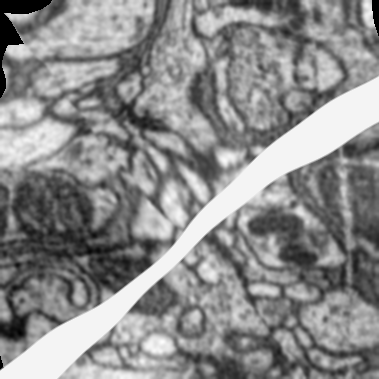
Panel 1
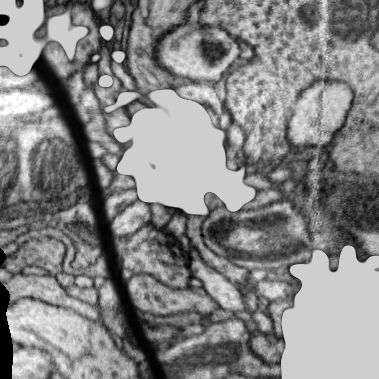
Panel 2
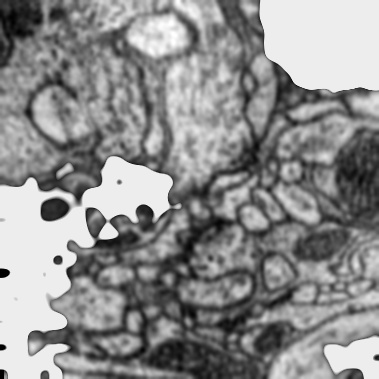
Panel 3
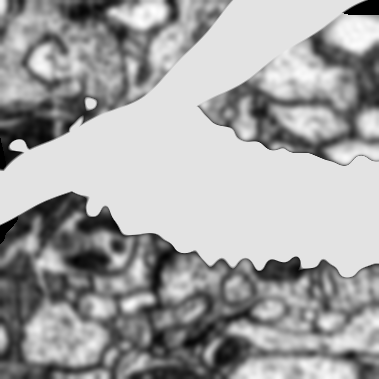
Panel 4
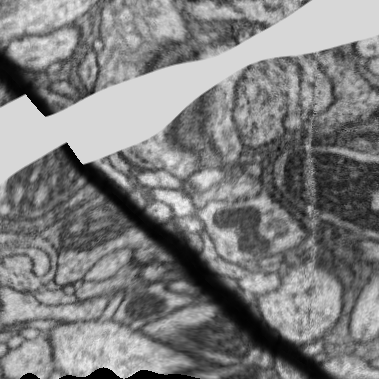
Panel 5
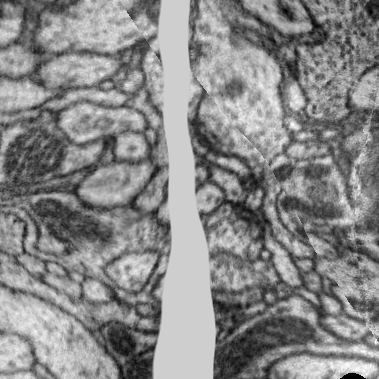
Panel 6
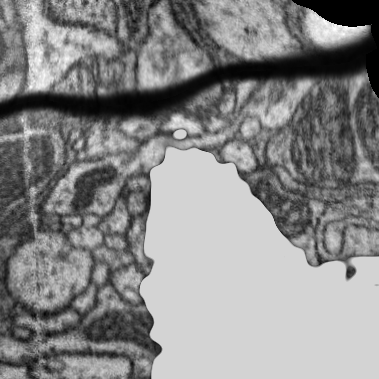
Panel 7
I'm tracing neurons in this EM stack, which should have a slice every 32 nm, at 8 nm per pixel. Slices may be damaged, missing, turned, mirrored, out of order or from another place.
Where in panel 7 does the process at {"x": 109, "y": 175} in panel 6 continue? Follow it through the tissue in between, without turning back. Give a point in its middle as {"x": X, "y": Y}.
{"x": 238, "y": 156}

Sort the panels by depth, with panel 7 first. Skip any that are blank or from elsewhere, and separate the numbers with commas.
7, 5, 1, 4, 3, 6, 2

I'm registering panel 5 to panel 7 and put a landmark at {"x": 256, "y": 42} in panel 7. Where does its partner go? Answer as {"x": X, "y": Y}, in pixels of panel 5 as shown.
{"x": 64, "y": 1}

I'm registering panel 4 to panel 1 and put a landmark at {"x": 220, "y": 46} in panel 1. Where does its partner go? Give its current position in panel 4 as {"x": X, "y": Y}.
{"x": 130, "y": 39}

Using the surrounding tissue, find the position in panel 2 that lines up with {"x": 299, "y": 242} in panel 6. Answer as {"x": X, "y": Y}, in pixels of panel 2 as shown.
{"x": 235, "y": 267}

